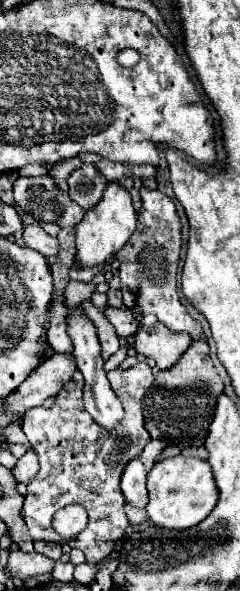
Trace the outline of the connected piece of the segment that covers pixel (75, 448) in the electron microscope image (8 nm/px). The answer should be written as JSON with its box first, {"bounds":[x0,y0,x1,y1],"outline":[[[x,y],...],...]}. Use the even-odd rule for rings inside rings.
{"bounds":[22,382,150,564],"outline":[[[68,382],[52,408],[32,408],[24,414],[22,430],[32,446],[32,450],[40,458],[40,472],[28,484],[28,494],[24,502],[26,526],[34,540],[48,540],[58,544],[70,544],[72,548],[80,548],[86,554],[88,564],[100,562],[110,554],[114,544],[126,536],[128,518],[124,514],[124,496],[118,486],[120,474],[128,460],[138,456],[150,434],[144,430],[142,408],[134,404],[126,404],[124,416],[124,432],[108,434],[104,428],[96,426],[90,414],[82,406],[82,386],[76,382]],[[82,504],[88,512],[88,526],[72,540],[64,540],[54,528],[52,518],[54,512],[70,506]]]}

